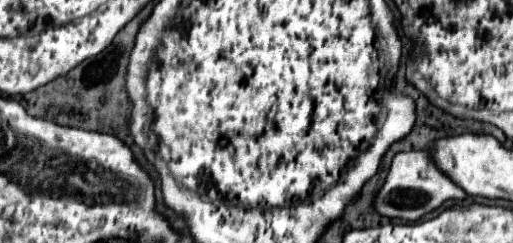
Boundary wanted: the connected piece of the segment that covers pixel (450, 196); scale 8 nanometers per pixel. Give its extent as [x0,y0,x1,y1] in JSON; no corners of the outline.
[376,151,468,221]

